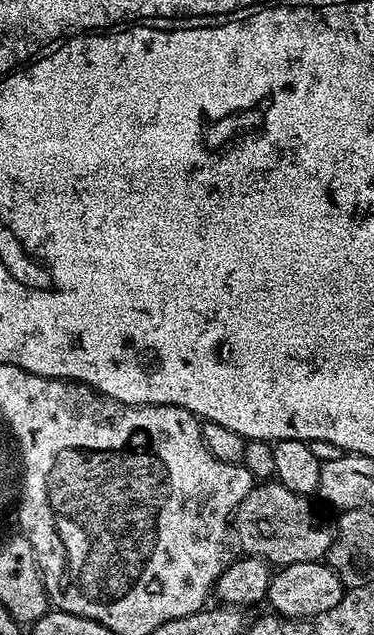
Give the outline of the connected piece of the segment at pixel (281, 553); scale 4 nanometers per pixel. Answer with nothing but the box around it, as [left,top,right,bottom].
[231,483,335,567]

